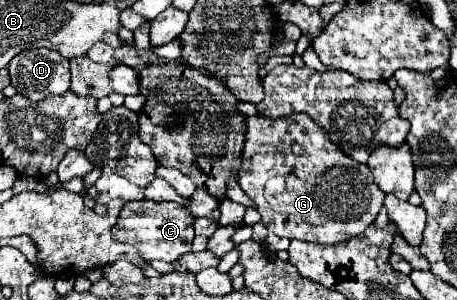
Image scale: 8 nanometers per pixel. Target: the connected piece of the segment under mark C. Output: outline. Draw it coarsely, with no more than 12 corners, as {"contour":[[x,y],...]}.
{"contour":[[129,201],[113,239],[147,261],[191,251],[193,215],[171,201]]}

